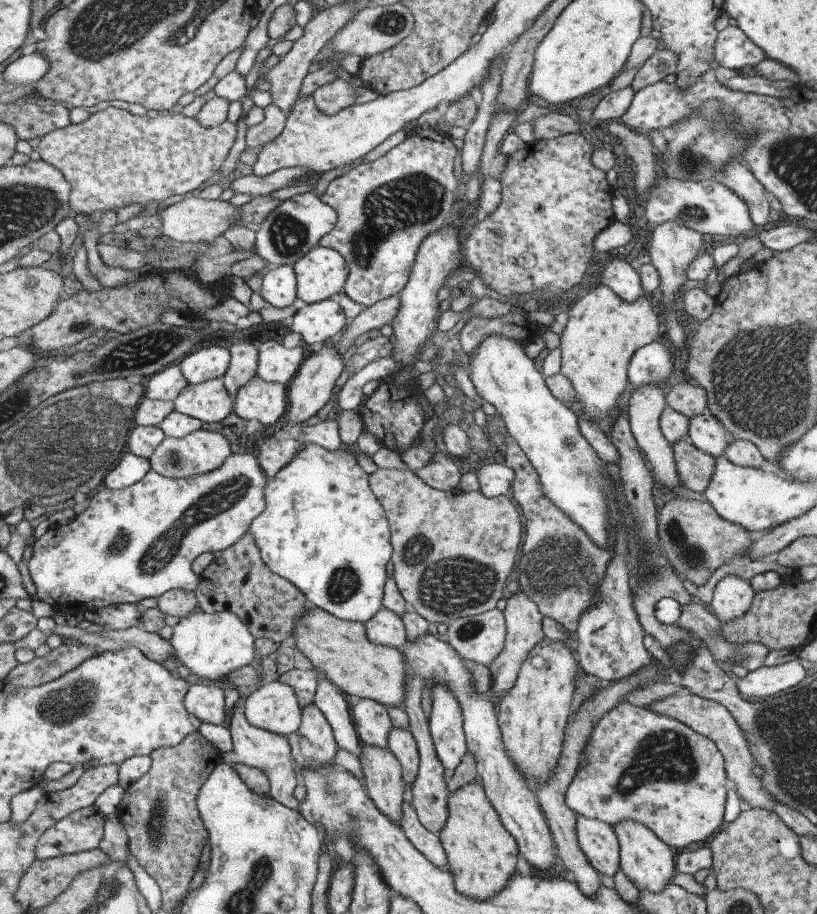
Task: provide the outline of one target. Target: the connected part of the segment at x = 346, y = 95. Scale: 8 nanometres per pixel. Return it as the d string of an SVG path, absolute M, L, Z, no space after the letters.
M350 78L349 84L341 79L335 79L325 86L316 88L311 97L319 112L324 115L334 115L354 104L355 95L360 94L362 85L361 79Z

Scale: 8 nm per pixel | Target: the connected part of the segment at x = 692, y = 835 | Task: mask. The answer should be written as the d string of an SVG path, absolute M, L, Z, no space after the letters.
M625 701L610 708L599 720L594 724L587 744L585 744L581 756L579 756L578 766L574 773L571 784L567 787L564 794L564 803L570 808L575 815L583 815L593 820L600 820L607 823L611 828L621 819L632 820L646 826L662 843L665 843L676 853L685 848L692 848L700 844L706 844L707 840L715 834L714 830L723 821L724 804L726 801L726 789L729 779L724 769L724 760L715 743L703 735L697 734L682 722L672 719L671 717L651 712L645 707L636 707Z

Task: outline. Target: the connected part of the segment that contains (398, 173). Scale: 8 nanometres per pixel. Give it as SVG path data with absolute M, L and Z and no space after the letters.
M431 128L417 130L380 158L354 166L346 174L332 179L319 197L335 211L336 221L333 228L317 241L317 245L335 249L343 257L348 275L342 291L362 308L399 294L408 281L416 250L423 237L443 227L443 221L453 215L453 204L461 183L453 174L457 149L451 141L447 134Z

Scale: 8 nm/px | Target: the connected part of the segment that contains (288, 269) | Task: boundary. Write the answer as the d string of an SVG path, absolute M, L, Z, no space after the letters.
M292 265L273 267L262 276L259 286L261 298L275 308L293 304L296 297L296 278Z

